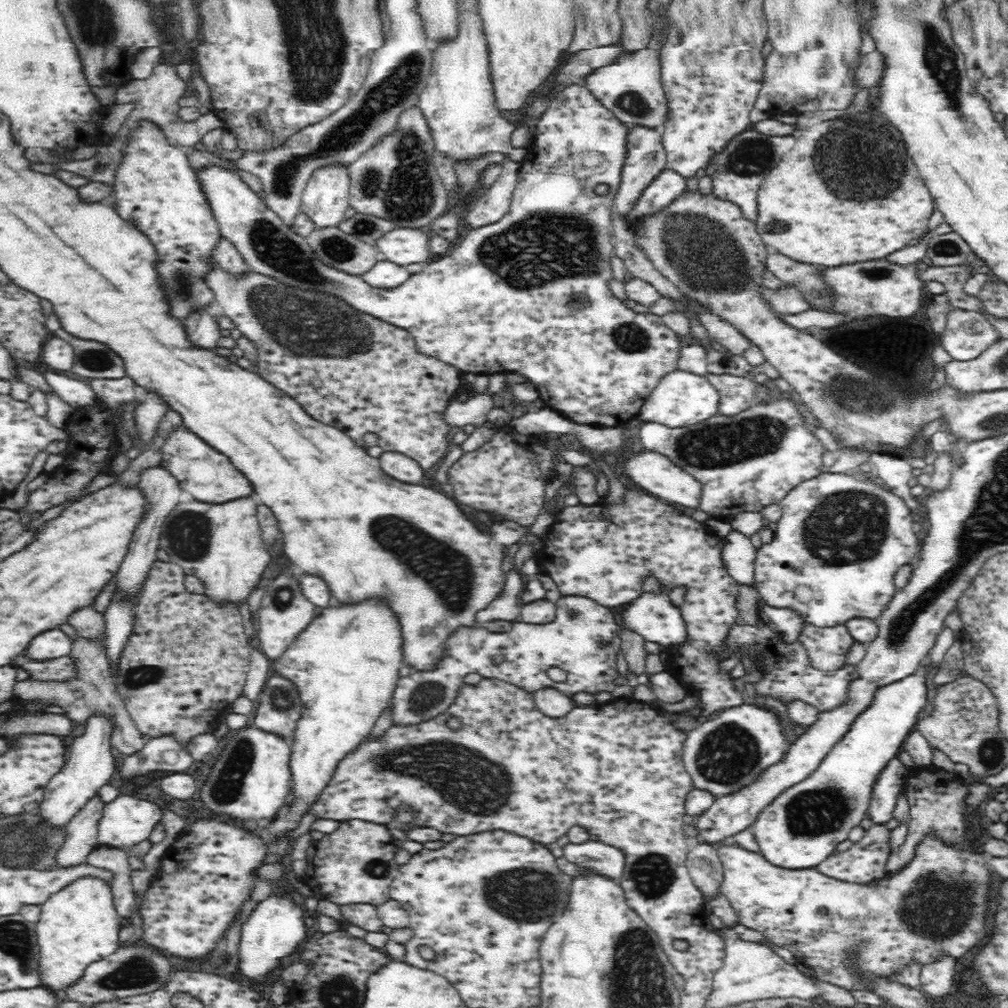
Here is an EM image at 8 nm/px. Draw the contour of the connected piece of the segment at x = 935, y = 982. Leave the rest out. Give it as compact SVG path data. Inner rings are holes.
M952 956L940 957L939 961L921 967L921 990L933 999L939 999L954 988L956 961Z

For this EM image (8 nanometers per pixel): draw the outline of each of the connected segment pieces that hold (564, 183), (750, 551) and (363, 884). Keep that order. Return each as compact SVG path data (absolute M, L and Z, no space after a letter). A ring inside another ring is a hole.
M584 82L568 84L548 99L548 108L540 114L536 125L536 134L532 134L532 140L528 141L524 158L520 161L518 168L518 182L513 190L508 212L494 224L482 225L480 228L466 229L462 233L462 240L454 250L440 258L438 262L424 265L424 271L420 274L412 274L407 280L395 288L375 288L364 281L363 276L347 274L346 272L334 269L322 263L316 255L308 241L298 233L287 227L282 219L270 210L264 201L260 200L258 194L254 193L248 184L243 181L236 173L222 169L217 165L204 167L197 175L203 191L218 223L221 237L232 243L238 249L241 258L251 272L262 276L275 278L283 286L296 288L303 292L314 292L315 294L328 294L336 300L346 302L350 308L364 314L369 314L377 321L386 322L406 330L415 338L417 349L424 355L439 358L443 363L455 366L461 372L473 372L476 375L490 375L496 372L513 373L517 372L530 381L538 390L539 398L551 410L559 411L564 418L574 419L578 423L590 423L592 426L623 426L632 418L638 417L640 409L644 405L648 394L656 388L657 382L668 372L678 370L676 360L678 360L678 348L681 346L680 337L670 328L662 323L662 318L653 313L637 313L627 308L621 300L617 299L610 291L608 283L613 277L610 261L615 256L615 248L612 244L613 234L613 200L618 192L621 183L621 172L627 157L627 136L630 132L630 125L623 123L616 115L608 110L594 95ZM604 184L609 187L605 195L598 195L595 187Z
M734 529L730 530L722 540L724 544L720 550L722 567L736 583L752 588L756 582L754 579L754 560L756 560L754 544L750 538Z
M358 819L342 820L338 830L325 834L321 840L313 840L306 848L304 881L322 898L338 905L365 905L375 907L390 900L390 882L386 876L394 868L396 844L387 825Z

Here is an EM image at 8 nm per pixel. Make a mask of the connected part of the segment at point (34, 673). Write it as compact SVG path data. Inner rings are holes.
M18 655L12 665L29 673L36 680L68 680L74 676L74 663L68 655L47 661L32 661Z

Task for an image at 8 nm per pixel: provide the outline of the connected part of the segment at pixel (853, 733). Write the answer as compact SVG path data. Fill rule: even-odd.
M916 673L876 688L872 694L872 702L868 702L866 710L854 718L848 733L828 752L818 769L810 774L809 778L786 788L769 806L758 813L749 830L760 846L760 855L780 869L800 871L815 869L822 860L826 860L834 853L838 844L848 839L848 832L868 815L872 784L891 758L898 756L902 751L904 739L916 726L917 714L927 702L926 692L928 692L926 677Z

